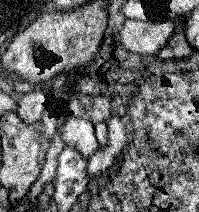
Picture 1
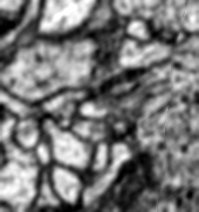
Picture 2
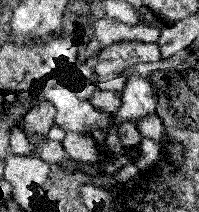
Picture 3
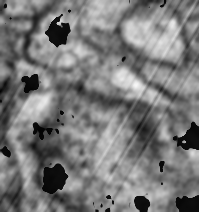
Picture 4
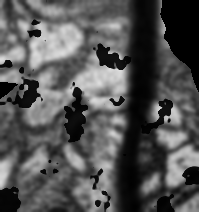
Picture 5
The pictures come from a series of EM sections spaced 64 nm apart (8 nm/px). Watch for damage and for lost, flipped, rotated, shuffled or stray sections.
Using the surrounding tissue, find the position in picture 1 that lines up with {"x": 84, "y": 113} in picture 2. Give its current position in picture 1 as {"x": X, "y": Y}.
{"x": 85, "y": 90}

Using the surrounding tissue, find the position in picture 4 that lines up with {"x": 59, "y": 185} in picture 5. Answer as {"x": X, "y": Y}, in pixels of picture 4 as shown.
{"x": 188, "y": 182}

